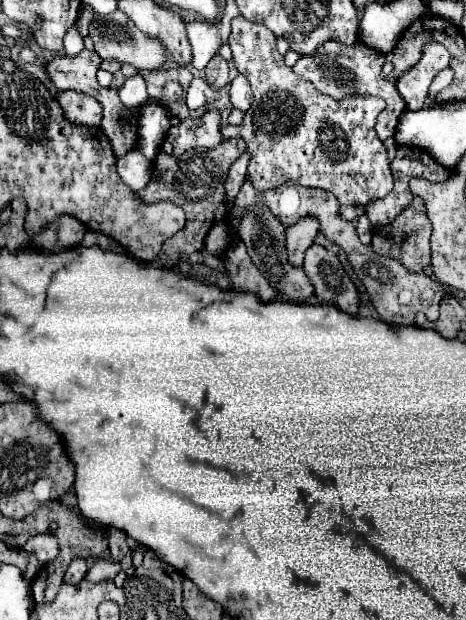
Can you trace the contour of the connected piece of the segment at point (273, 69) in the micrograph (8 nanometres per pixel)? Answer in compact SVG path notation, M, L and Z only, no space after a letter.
M242 16L232 20L228 44L232 48L236 70L248 70L246 78L252 86L254 102L240 126L222 126L222 136L246 140L248 152L252 154L252 160L248 164L248 178L256 190L262 192L276 188L284 182L294 182L306 188L322 188L334 192L340 202L342 218L350 222L358 220L358 216L366 212L368 202L384 198L392 190L394 178L390 172L386 148L374 132L376 116L384 110L384 100L376 96L346 96L342 100L334 100L318 92L312 82L296 76L294 70L284 64L284 56L276 48L276 36L268 28Z

